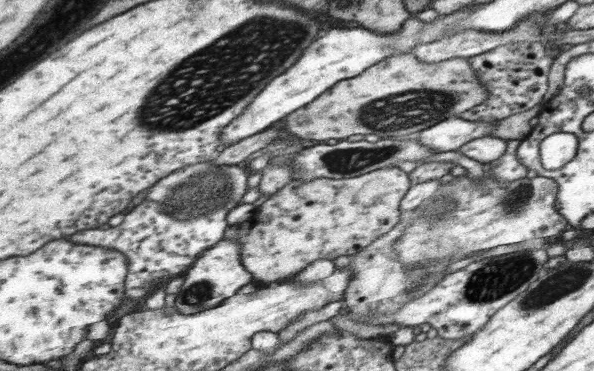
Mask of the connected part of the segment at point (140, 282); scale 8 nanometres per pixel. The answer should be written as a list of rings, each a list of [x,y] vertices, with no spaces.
[[[213,160],[203,161],[175,171],[174,175],[171,173],[166,179],[152,186],[143,203],[125,212],[124,221],[120,225],[108,229],[88,229],[84,233],[78,233],[74,237],[74,243],[107,247],[123,253],[129,261],[126,297],[128,300],[138,301],[148,297],[162,284],[170,283],[171,279],[176,279],[178,276],[185,277],[196,263],[196,259],[202,257],[204,251],[213,248],[225,237],[225,231],[233,226],[228,222],[229,211],[242,205],[242,199],[249,194],[249,191],[250,171],[246,171],[246,167],[216,165]]]

